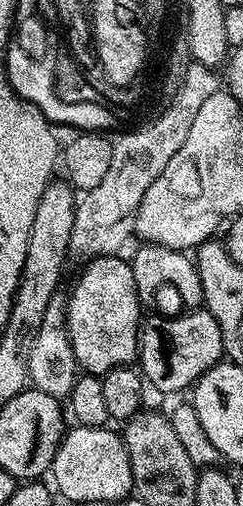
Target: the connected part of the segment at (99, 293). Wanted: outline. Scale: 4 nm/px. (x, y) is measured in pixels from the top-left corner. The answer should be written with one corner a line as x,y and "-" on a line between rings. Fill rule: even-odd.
111,256
108,258
92,258
85,263
86,266
82,270
82,279
74,286
74,291
69,291
68,301
66,303
66,319
68,320
68,332
70,333
70,339
72,340
72,352
75,353
75,360
77,365
81,367
87,374
97,374
99,376
108,373
108,371
114,366
125,366
133,363
135,359
139,357
139,333
140,323
143,321
144,303
138,298
138,289
136,288
136,280
132,276
132,268
129,261
122,256

